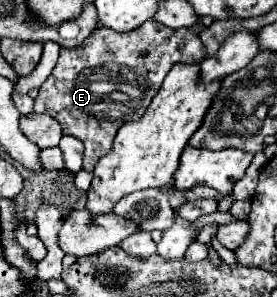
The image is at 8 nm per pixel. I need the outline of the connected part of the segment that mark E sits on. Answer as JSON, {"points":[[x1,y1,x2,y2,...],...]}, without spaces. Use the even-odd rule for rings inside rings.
{"points":[[154,19,146,21,142,27,138,27,134,31,126,31,126,33,116,33,106,27,98,27,84,41,84,45,80,45,76,49,64,49,64,47,60,49,60,57,58,57,58,63,56,63,50,79,46,79,42,83,40,93,34,99,34,111,48,113,50,117,54,117,60,123,64,135,72,135,84,143,84,147,86,147,84,169,92,171,94,165,98,163,98,159,112,149,116,131,124,123,136,121,146,113,150,101,158,93,170,67,176,63,200,63,206,57,202,47,204,47,202,41,198,43,198,35,192,29,170,29]]}

